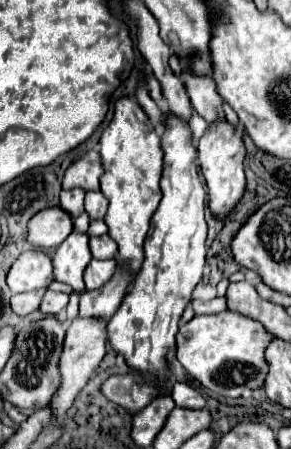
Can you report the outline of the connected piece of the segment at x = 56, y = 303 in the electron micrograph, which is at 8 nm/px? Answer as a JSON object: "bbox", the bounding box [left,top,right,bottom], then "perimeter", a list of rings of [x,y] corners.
{"bbox":[40,291,68,315],"perimeter":[[[46,291],[44,299],[42,299],[42,305],[40,305],[40,311],[44,315],[60,315],[68,305],[68,295],[66,293],[54,293],[54,291]]]}

